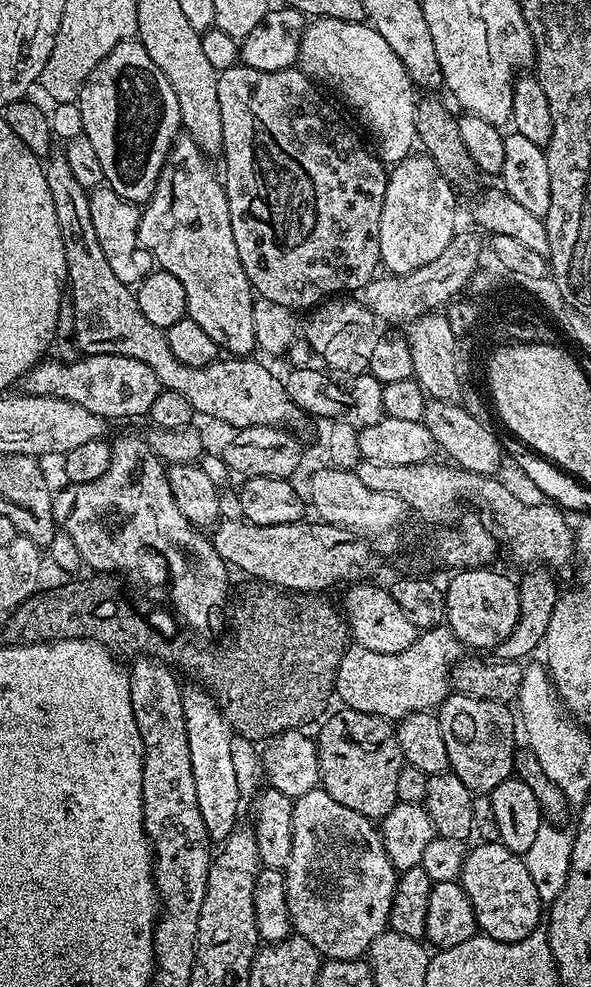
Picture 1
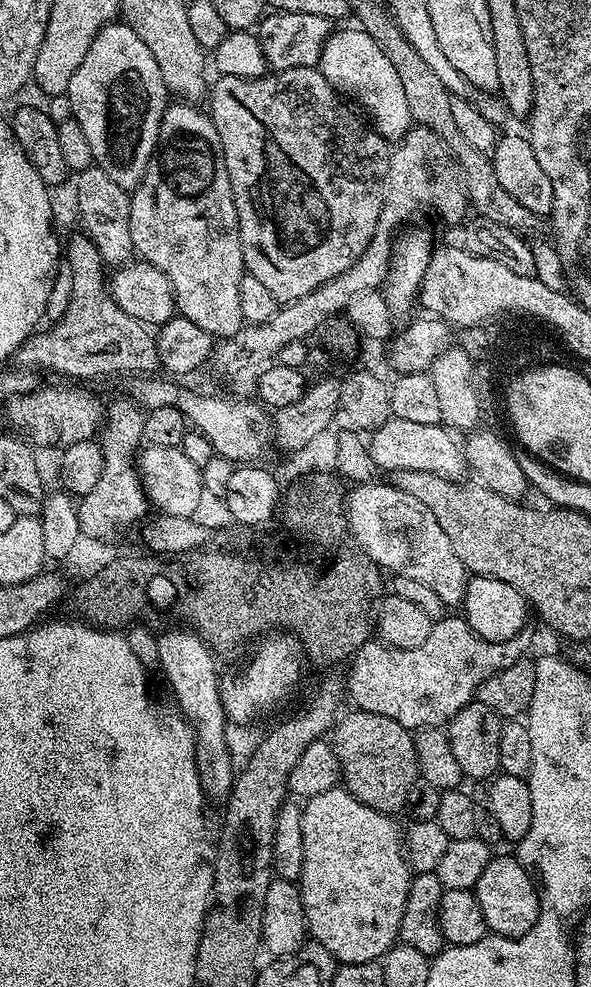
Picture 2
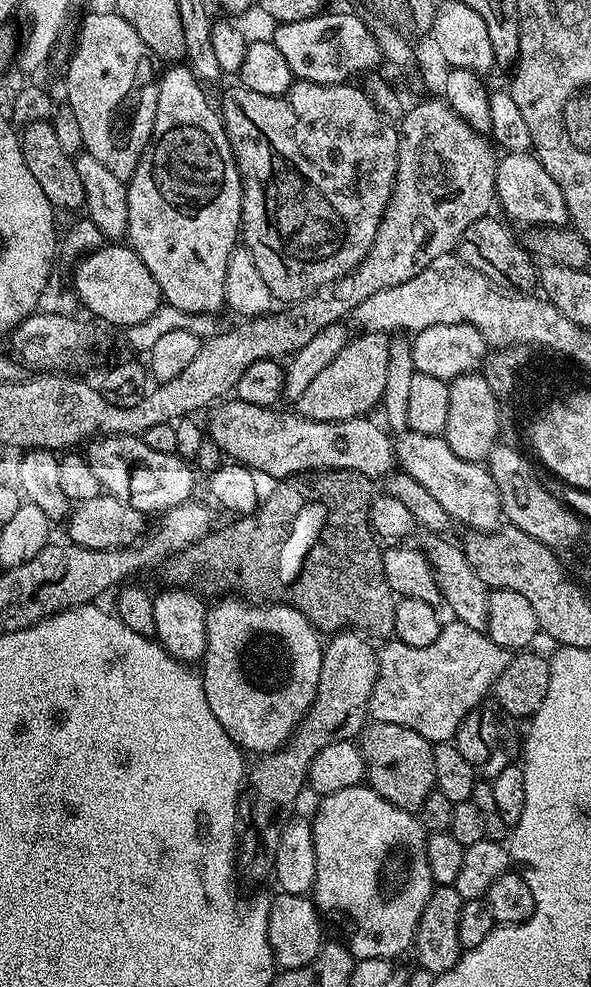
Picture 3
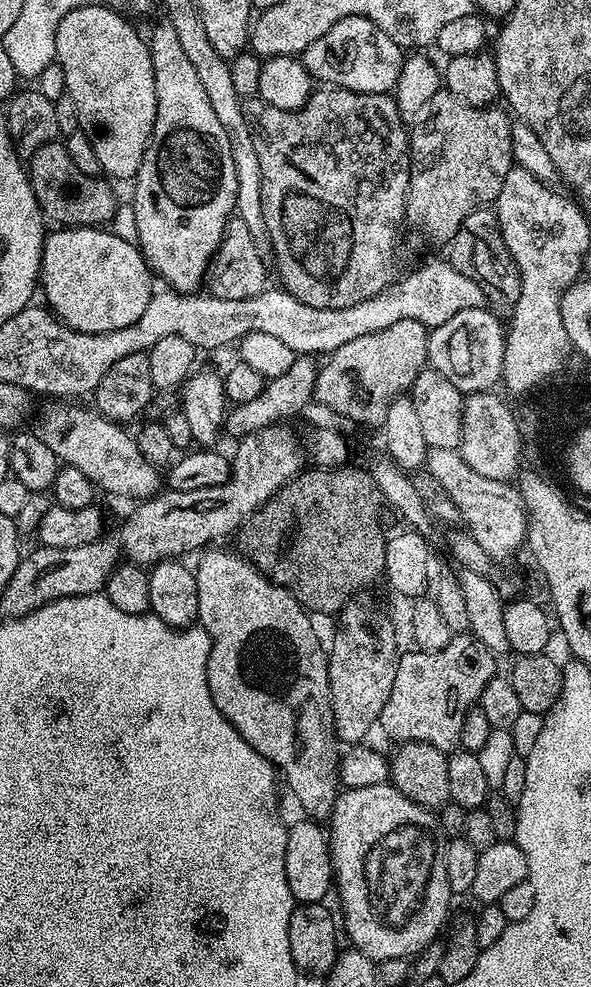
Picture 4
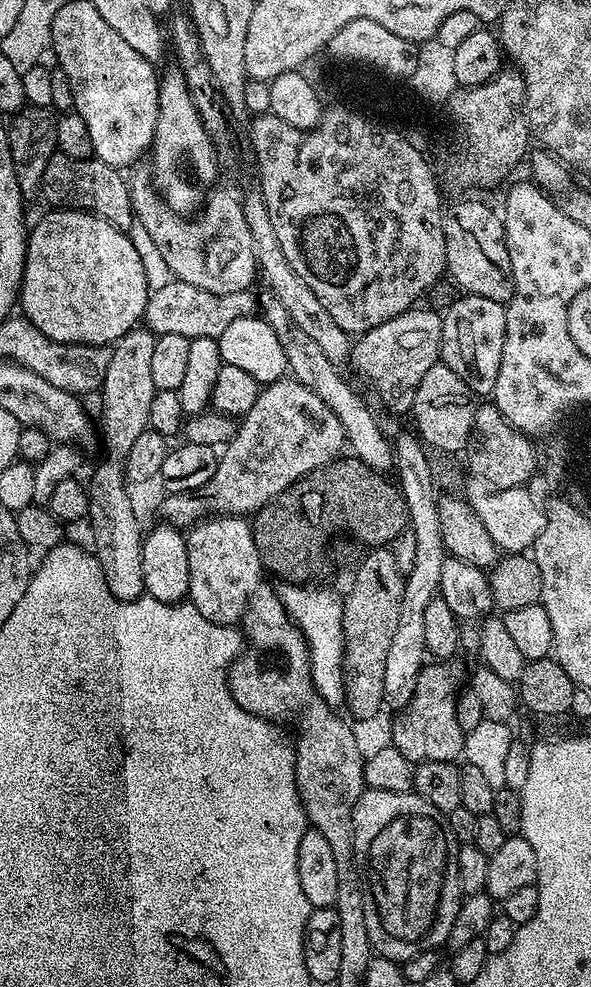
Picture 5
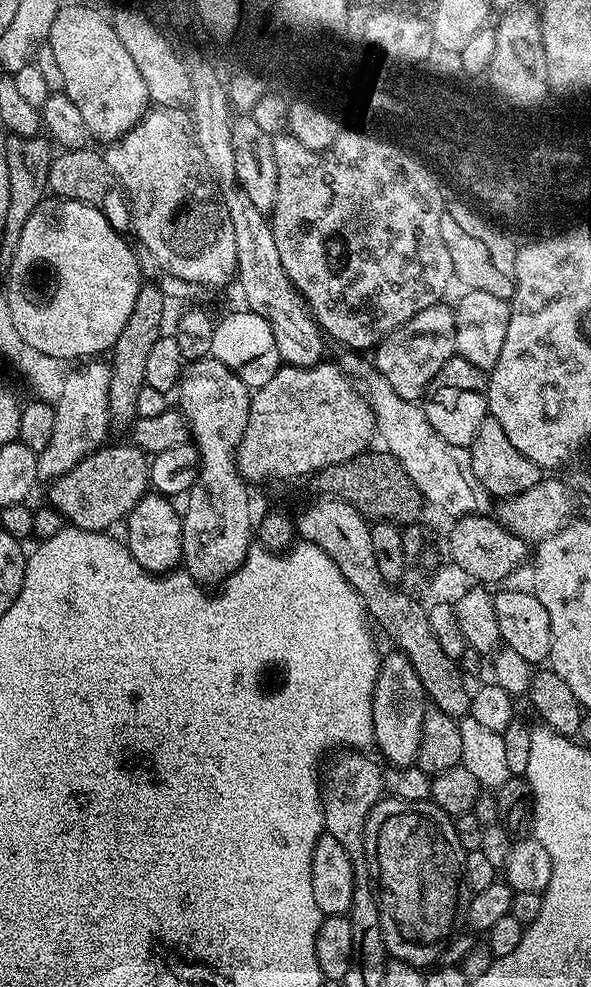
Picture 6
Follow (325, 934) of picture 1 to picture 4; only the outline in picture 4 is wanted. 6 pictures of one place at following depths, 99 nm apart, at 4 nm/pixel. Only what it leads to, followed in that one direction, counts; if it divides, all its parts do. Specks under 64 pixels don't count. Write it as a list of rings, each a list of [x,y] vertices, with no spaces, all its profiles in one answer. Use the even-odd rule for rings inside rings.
[[[385,782],[378,786],[344,788],[337,796],[330,817],[330,847],[332,849],[332,875],[335,895],[340,895],[340,908],[344,911],[342,928],[348,931],[351,947],[377,962],[390,958],[415,958],[421,950],[437,939],[440,927],[448,920],[448,907],[454,900],[450,882],[446,882],[446,862],[442,851],[442,829],[437,813],[430,808],[410,802],[392,785]],[[380,840],[380,869],[368,885],[368,855]],[[372,892],[384,896],[384,901],[372,901]],[[380,911],[392,916],[400,912],[400,921],[380,916]]]

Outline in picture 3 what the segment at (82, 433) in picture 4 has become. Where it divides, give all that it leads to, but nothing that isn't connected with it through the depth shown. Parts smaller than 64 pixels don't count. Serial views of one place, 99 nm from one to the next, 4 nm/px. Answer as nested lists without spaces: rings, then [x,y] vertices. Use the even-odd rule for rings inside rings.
[[[106,436],[89,443],[87,448],[90,470],[94,470],[101,489],[128,503],[134,510],[145,514],[163,514],[169,508],[193,499],[192,487],[196,484],[192,477],[193,469],[171,452],[150,450],[150,446],[146,446],[139,436]]]

